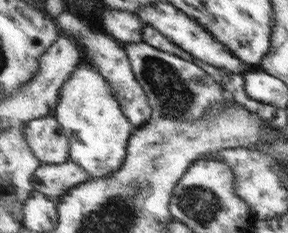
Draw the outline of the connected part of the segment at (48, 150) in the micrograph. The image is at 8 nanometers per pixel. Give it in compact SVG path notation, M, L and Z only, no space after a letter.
M53 116L30 121L25 133L31 151L42 164L64 164L71 161L71 142L63 126Z

